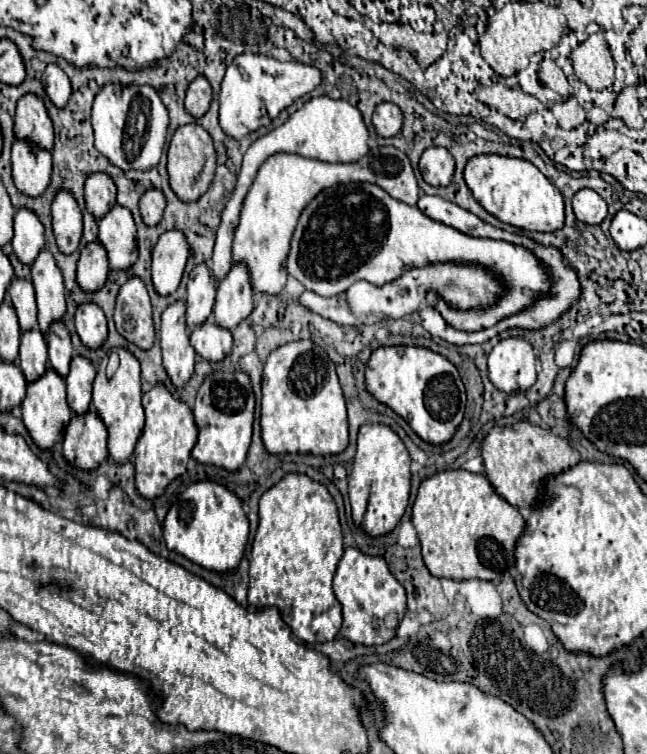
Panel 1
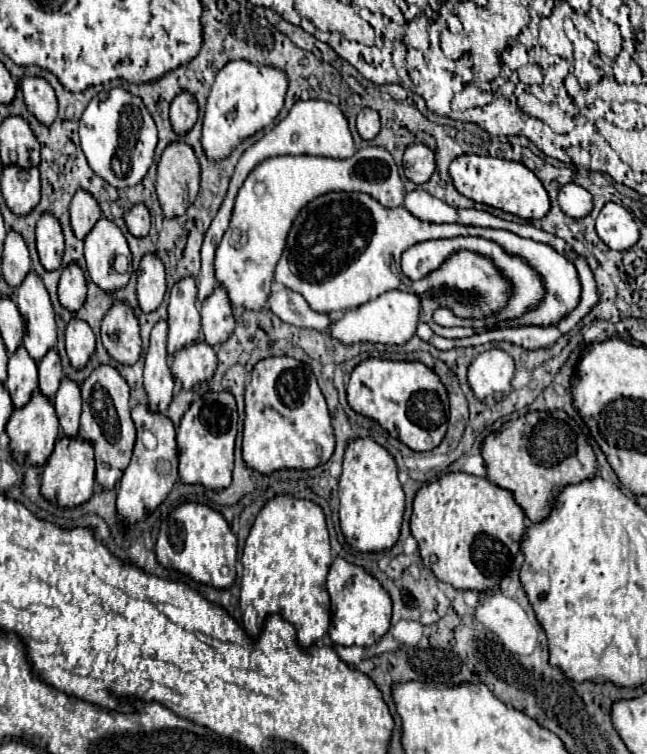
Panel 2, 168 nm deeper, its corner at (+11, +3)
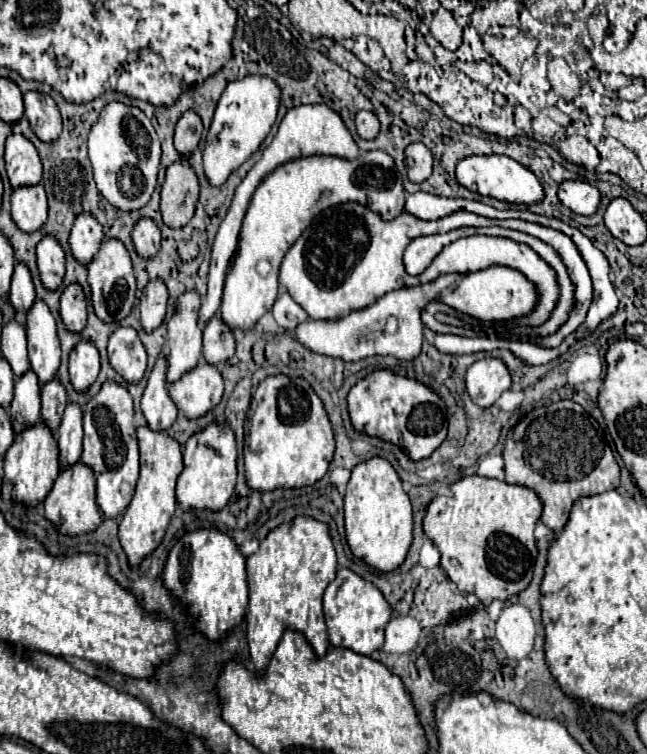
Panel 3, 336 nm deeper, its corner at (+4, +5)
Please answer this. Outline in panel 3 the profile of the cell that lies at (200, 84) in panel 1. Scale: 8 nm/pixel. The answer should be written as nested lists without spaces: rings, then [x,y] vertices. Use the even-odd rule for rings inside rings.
[[[186,110],[176,124],[176,134],[174,134],[176,150],[184,156],[190,156],[200,142],[200,134],[202,134],[200,116],[194,110]]]

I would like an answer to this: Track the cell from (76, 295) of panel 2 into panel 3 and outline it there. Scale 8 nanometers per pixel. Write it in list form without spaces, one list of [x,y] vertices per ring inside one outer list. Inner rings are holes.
[[[70,284],[60,296],[60,316],[68,330],[80,332],[86,324],[86,294],[80,284]]]

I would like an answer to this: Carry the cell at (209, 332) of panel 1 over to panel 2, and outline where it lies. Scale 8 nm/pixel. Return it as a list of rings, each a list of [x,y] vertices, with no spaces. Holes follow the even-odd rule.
[[[195,342],[173,356],[173,378],[181,382],[183,390],[193,390],[201,382],[213,378],[217,370],[217,356],[205,342]]]

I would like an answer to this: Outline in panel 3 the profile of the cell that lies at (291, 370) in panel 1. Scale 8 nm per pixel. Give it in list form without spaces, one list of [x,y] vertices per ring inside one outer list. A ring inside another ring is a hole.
[[[274,374],[274,376],[266,376],[258,384],[258,388],[252,392],[252,404],[244,424],[244,464],[246,464],[246,480],[250,488],[274,490],[274,488],[298,488],[298,486],[314,484],[326,474],[334,450],[336,450],[336,442],[328,414],[308,380],[304,380],[302,376]]]

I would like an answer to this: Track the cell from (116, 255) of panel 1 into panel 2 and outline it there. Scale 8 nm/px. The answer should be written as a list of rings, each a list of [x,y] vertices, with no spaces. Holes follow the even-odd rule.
[[[101,218],[95,228],[85,236],[85,260],[91,280],[103,290],[113,294],[129,282],[129,272],[119,274],[113,268],[117,256],[131,258],[127,240],[123,232],[113,224],[113,220]]]

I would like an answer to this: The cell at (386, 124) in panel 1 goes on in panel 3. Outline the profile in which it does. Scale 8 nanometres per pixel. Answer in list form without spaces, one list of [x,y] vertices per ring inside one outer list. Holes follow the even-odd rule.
[[[362,110],[356,114],[356,130],[358,130],[358,136],[364,138],[364,140],[374,140],[380,132],[380,120],[376,118],[374,112],[368,112],[368,110]]]

